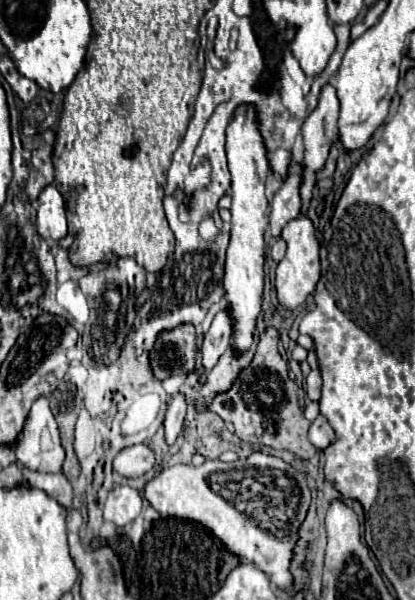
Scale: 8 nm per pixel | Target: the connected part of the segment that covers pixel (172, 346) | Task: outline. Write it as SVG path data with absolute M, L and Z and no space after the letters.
M181 323L173 329L159 333L153 349L149 351L149 365L153 377L163 381L175 371L195 373L197 357L197 331L191 323Z

